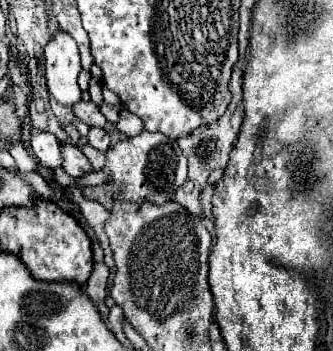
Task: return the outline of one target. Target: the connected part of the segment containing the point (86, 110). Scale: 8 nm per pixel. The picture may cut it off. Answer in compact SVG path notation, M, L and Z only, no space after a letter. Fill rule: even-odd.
M79 100L77 104L73 104L73 112L75 112L75 116L79 118L79 120L83 120L85 124L89 124L89 126L99 126L99 128L103 128L105 126L105 116L99 112L99 108L97 108L97 104L95 102L91 102L91 100Z

